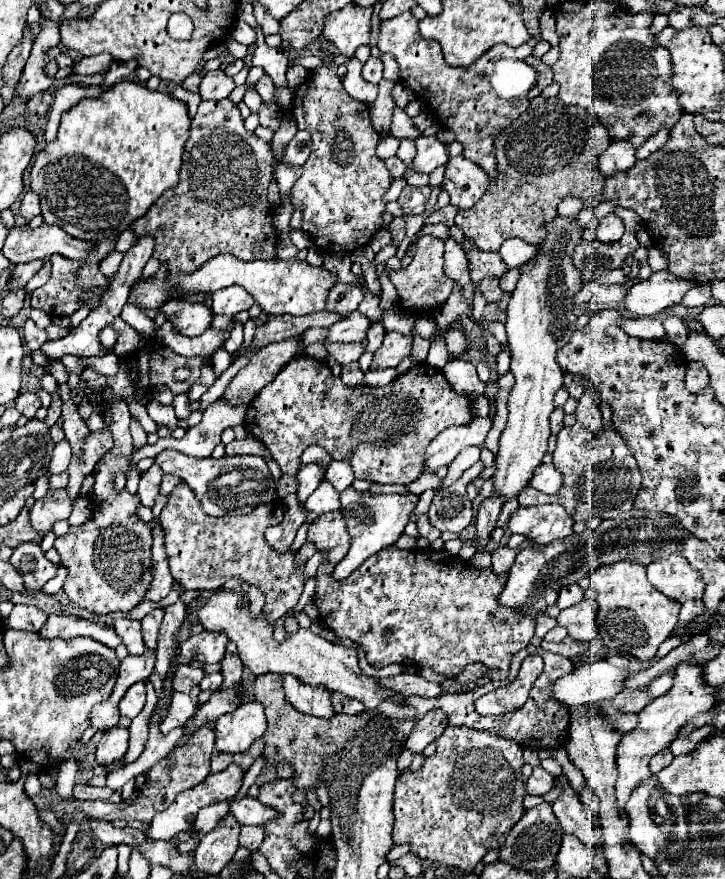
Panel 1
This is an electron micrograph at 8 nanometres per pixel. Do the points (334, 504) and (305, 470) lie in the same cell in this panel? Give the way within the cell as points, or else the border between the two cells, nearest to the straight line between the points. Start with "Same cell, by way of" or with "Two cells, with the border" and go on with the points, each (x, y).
Two cells, with the border (305, 508), (305, 504), (307, 503), (308, 497), (310, 497), (310, 495), (314, 493), (314, 491), (320, 486), (320, 483), (324, 479)

